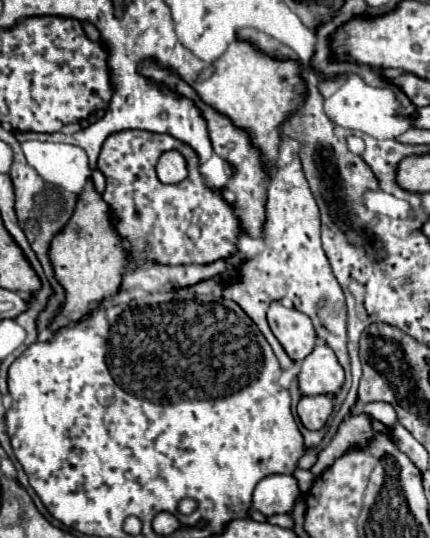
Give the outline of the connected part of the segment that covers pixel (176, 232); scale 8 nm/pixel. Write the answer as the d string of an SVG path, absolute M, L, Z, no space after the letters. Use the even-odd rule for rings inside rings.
M123 130L105 140L97 168L107 180L103 200L111 210L113 228L117 228L121 240L127 242L125 252L135 266L143 262L169 266L211 264L237 252L241 226L233 206L221 198L219 190L207 186L199 172L197 152L187 144L169 134ZM167 150L177 150L187 160L189 176L179 184L161 184L155 174L155 164ZM191 226L197 226L197 232L187 232ZM147 246L151 246L151 250L147 250ZM133 252L139 252L139 256Z

